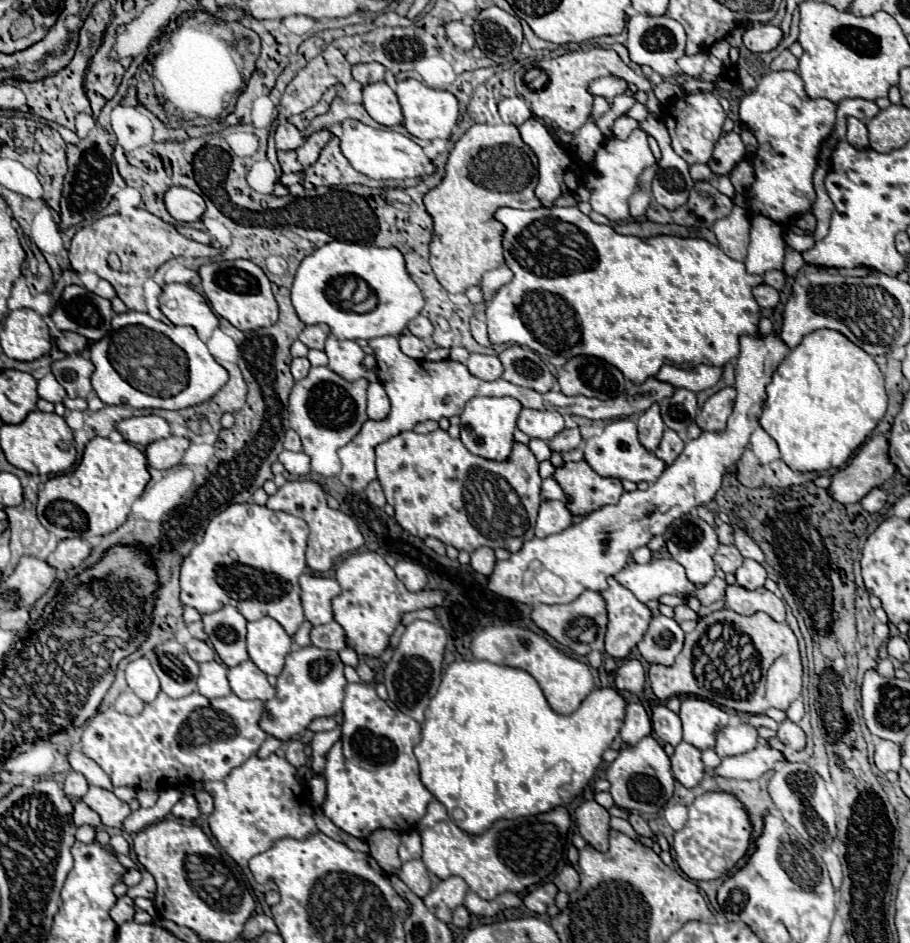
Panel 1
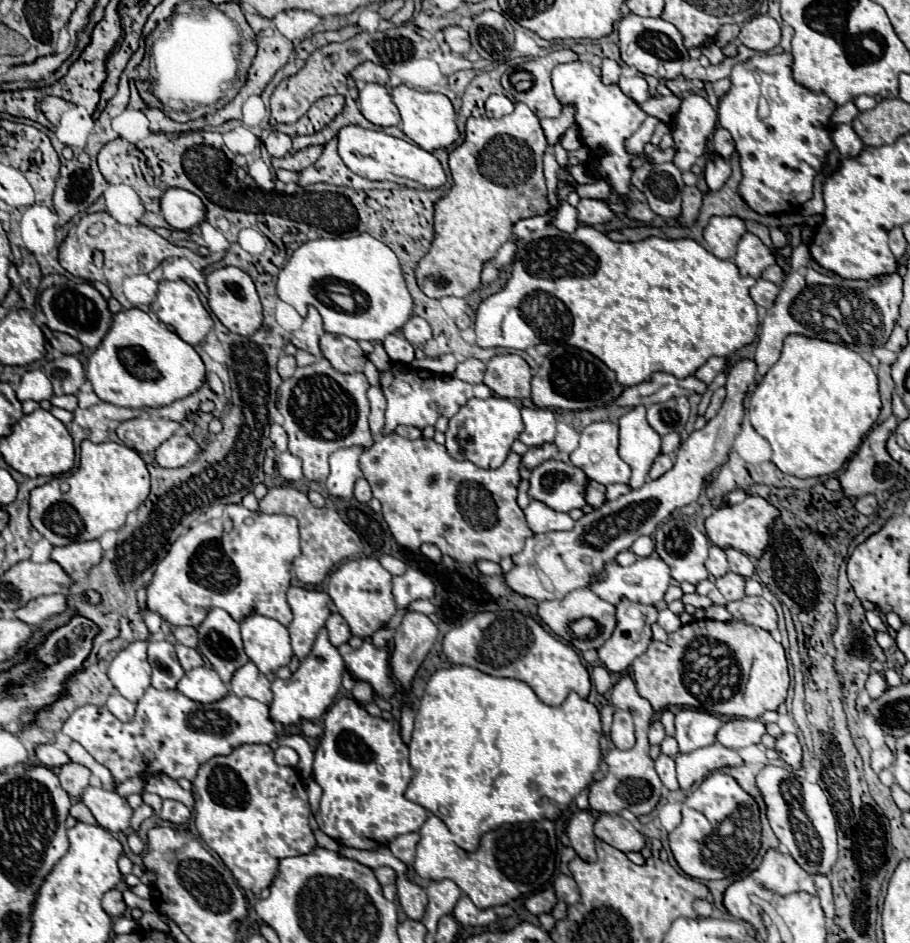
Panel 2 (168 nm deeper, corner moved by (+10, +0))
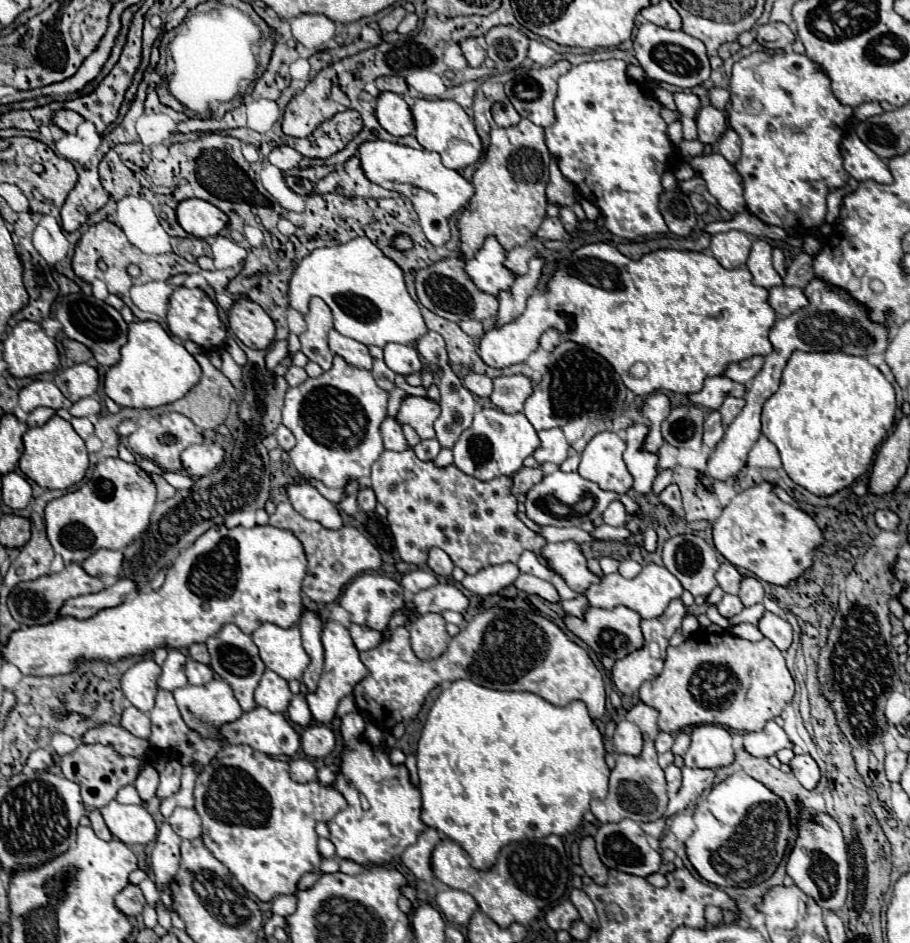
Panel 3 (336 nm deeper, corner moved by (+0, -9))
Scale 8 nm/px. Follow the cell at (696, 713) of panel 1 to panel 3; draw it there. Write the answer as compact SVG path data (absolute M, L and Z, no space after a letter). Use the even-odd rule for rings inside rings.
M698 725L690 733L692 745L684 763L694 769L720 769L734 761L732 735L720 725Z

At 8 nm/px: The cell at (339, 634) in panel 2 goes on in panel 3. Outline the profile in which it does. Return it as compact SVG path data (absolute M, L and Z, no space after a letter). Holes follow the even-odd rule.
M350 625L350 635L358 651L368 651L372 647L378 647L384 641L384 633L362 625Z

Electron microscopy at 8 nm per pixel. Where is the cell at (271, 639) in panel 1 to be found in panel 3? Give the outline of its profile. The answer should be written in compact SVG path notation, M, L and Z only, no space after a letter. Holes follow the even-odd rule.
M262 623L252 633L252 639L260 649L260 659L270 671L284 679L302 679L310 657L302 647L298 625L282 629L272 623Z

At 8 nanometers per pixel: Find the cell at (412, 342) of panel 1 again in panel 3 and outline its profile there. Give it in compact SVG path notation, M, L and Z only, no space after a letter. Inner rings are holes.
M388 343L384 347L384 363L400 375L412 375L422 369L420 355L412 345L398 345L398 343Z

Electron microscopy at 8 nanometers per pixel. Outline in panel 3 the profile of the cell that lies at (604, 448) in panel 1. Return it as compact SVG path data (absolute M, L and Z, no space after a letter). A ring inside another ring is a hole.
M612 431L598 433L582 451L578 473L594 481L604 491L628 493L632 487L632 475L626 469L622 453L626 449L624 439Z

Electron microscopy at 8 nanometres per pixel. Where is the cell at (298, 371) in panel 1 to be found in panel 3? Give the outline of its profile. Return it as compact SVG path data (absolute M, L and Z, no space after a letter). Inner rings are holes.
M290 365L288 371L286 371L286 375L284 375L284 379L288 381L288 387L298 387L300 383L304 383L308 379L308 375L306 375L306 371L302 367Z

